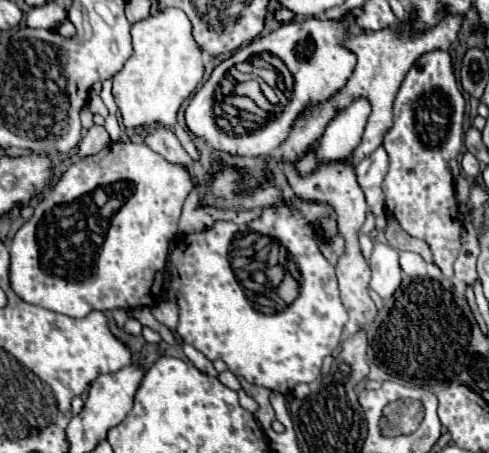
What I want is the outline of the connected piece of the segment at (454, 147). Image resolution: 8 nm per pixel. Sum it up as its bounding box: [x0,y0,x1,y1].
[382,51,464,277]

